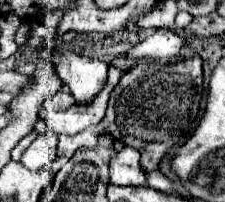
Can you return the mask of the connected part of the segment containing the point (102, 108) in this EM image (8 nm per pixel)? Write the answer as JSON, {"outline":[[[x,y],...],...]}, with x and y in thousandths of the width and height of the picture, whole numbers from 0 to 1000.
{"outline":[[[516,332],[480,342],[480,411],[400,520],[320,520],[311,540],[267,559],[178,550],[169,579],[187,579],[213,639],[231,639],[240,658],[293,658],[293,668],[338,668],[391,619],[453,599],[471,559],[471,500],[480,500],[489,441],[507,441],[507,401],[524,401],[524,361],[542,361],[542,342],[516,342]]]}

